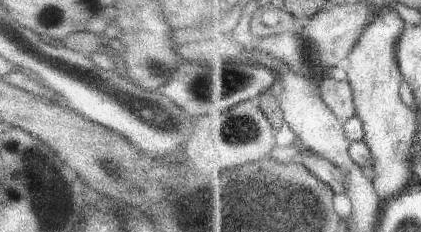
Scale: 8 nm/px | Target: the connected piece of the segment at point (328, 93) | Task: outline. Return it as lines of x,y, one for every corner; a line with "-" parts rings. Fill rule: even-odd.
328,73
321,77
321,89
324,100
328,106
344,120
357,115
357,104
355,101
355,88
348,79
336,80
328,77

